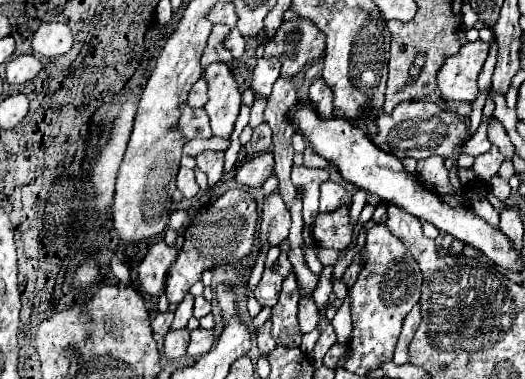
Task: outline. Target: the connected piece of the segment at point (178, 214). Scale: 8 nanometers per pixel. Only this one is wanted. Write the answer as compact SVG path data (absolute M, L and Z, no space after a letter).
M183 209L171 213L168 225L171 229L177 229L177 231L179 231L179 235L183 235L183 229L181 229L181 227L183 227L188 222L188 210Z

